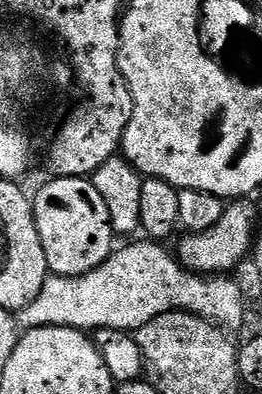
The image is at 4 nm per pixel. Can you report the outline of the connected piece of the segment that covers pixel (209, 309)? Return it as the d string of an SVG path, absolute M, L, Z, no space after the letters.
M143 238L140 244L127 244L124 248L116 247L101 266L89 270L89 274L80 276L48 275L45 286L41 286L41 294L29 302L17 314L20 329L28 328L77 328L80 330L121 330L134 333L136 328L145 326L153 318L166 312L191 312L224 330L239 328L243 324L243 292L239 284L227 274L200 274L190 272L183 267L174 255L166 252L164 245Z

